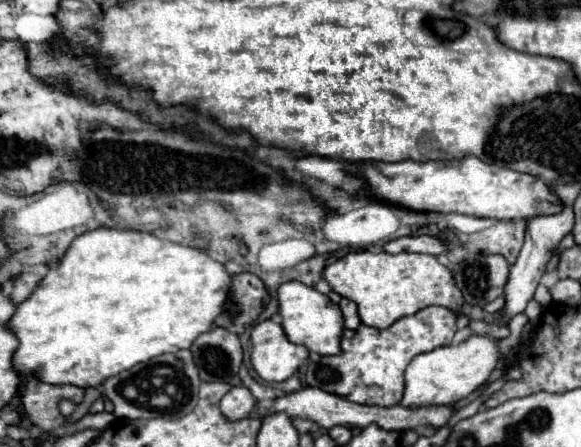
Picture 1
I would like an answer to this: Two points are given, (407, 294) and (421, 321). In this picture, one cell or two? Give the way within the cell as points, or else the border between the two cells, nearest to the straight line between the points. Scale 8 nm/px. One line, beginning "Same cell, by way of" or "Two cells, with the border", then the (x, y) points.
Two cells, with the border (392, 325), (400, 320), (400, 318), (412, 316), (412, 314), (416, 314), (416, 312), (428, 306), (443, 306), (446, 308)

